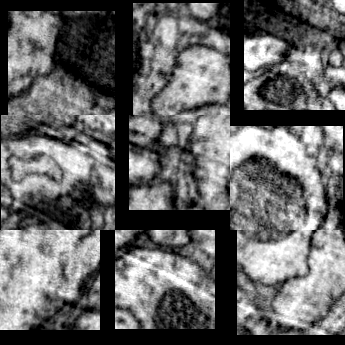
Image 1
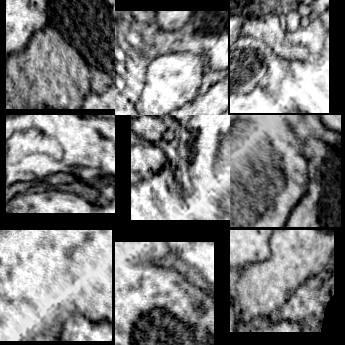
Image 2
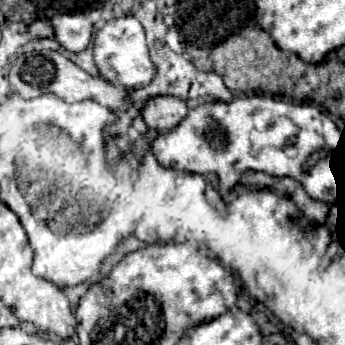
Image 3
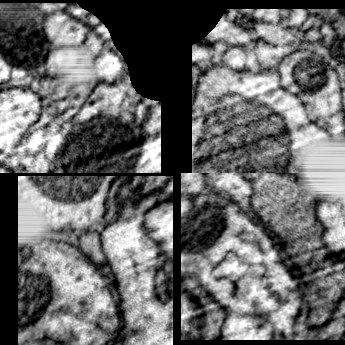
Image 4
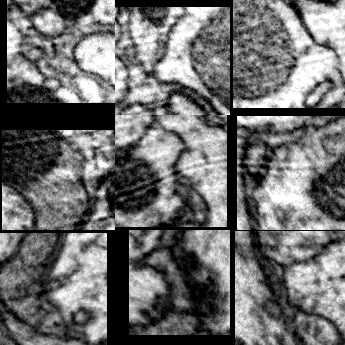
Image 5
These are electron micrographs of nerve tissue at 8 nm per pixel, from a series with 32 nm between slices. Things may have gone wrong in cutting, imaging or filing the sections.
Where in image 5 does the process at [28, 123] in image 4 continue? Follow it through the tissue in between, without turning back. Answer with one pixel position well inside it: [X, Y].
[111, 59]

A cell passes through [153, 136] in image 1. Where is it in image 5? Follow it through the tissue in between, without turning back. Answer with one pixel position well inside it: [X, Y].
[132, 118]

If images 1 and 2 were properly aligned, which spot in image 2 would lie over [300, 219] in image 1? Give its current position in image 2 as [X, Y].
[276, 183]

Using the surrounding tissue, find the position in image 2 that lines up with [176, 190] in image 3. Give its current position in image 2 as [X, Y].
[151, 195]

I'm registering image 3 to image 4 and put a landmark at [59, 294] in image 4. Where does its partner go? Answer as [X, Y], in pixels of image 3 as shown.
[164, 294]

